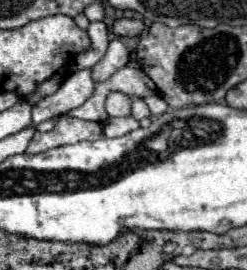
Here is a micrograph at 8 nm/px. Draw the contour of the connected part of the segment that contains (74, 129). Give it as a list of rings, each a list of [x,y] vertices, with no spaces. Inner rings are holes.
[[[61,116],[53,130],[33,134],[33,138],[27,146],[27,154],[39,154],[39,152],[45,152],[45,150],[51,150],[57,146],[77,144],[81,140],[97,140],[101,134],[103,134],[101,122]]]

